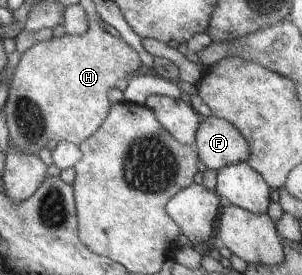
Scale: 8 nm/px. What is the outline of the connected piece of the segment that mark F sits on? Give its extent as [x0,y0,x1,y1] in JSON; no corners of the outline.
[194,115,252,170]

